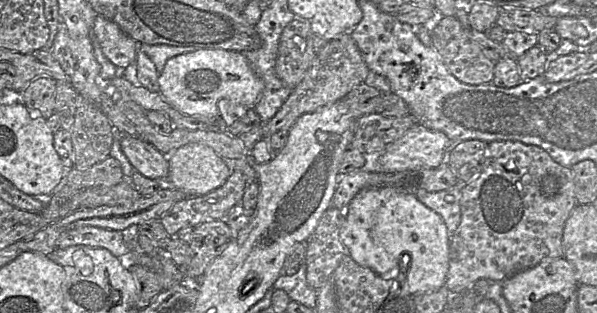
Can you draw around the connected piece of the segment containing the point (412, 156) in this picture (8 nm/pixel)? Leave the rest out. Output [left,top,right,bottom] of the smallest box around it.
[362,124,452,173]

